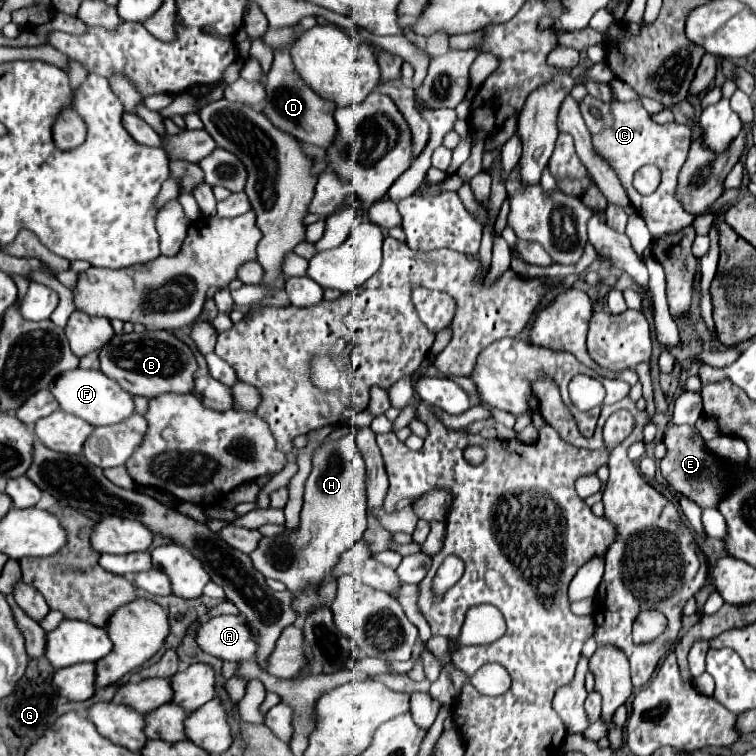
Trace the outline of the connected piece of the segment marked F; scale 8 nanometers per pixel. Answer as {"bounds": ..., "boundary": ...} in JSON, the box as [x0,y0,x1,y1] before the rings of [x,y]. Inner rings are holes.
{"bounds":[49,370,135,426],"boundary":[[[71,370],[63,372],[55,384],[49,386],[51,392],[55,392],[55,398],[59,400],[59,406],[63,412],[69,412],[73,416],[81,416],[91,426],[109,426],[125,422],[135,412],[135,402],[129,392],[119,388],[115,380],[105,376],[101,370]]]}

